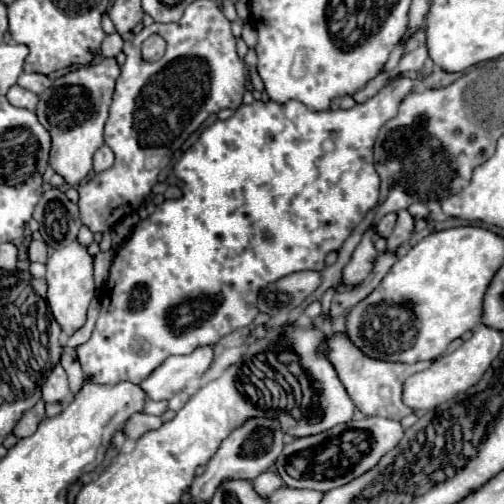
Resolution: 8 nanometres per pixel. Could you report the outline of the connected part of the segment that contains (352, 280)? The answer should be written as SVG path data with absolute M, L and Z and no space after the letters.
M365 235L363 241L357 245L351 261L345 265L343 275L341 275L341 283L347 287L359 285L371 273L375 257L377 257L377 251L373 247L373 241L369 235Z

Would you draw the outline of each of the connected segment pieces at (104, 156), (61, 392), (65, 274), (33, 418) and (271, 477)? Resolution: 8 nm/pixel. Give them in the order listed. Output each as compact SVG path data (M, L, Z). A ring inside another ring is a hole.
M103 145L101 149L97 149L97 153L93 157L93 171L95 173L103 173L103 171L113 167L113 161L115 161L113 151L107 145Z
M57 363L51 371L51 375L47 377L45 385L43 385L43 401L67 401L71 397L69 391L69 383L67 383L67 373L63 371L63 367Z
M77 241L67 245L65 249L55 251L47 261L47 303L49 309L59 323L61 331L65 335L73 335L79 331L87 321L87 309L95 295L95 283L93 283L93 257L87 253L85 247L81 247Z
M37 401L35 407L31 407L29 411L23 413L23 417L17 423L17 427L15 427L13 433L17 437L29 437L29 435L33 435L37 431L37 425L41 423L43 417L45 417L45 403L43 401Z
M265 471L265 473L261 473L259 477L253 479L253 485L255 485L255 491L259 491L261 497L267 497L267 495L271 495L273 491L277 491L279 487L283 487L283 481L281 481L279 473L275 473L275 471Z

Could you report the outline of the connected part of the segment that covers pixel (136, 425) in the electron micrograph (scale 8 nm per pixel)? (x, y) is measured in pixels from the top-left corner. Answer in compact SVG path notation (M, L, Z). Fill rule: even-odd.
M135 413L123 427L125 435L129 439L139 439L141 435L145 435L147 431L159 429L165 423L163 417L155 417L155 415L147 415L147 413Z

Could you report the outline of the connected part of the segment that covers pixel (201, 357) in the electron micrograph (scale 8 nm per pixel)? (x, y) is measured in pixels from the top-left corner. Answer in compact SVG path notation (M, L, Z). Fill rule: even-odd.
M213 345L197 347L189 355L167 357L143 383L143 391L153 401L171 399L171 393L183 391L195 377L205 375L213 359Z

